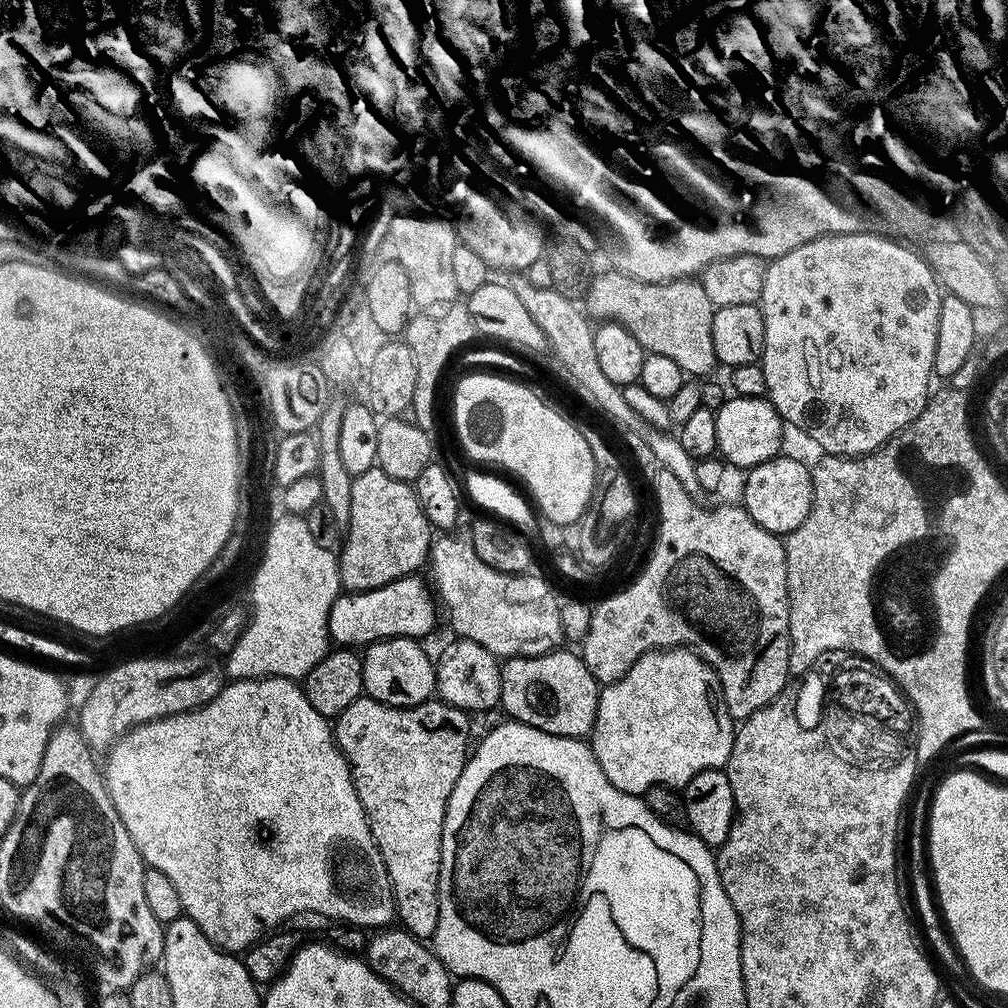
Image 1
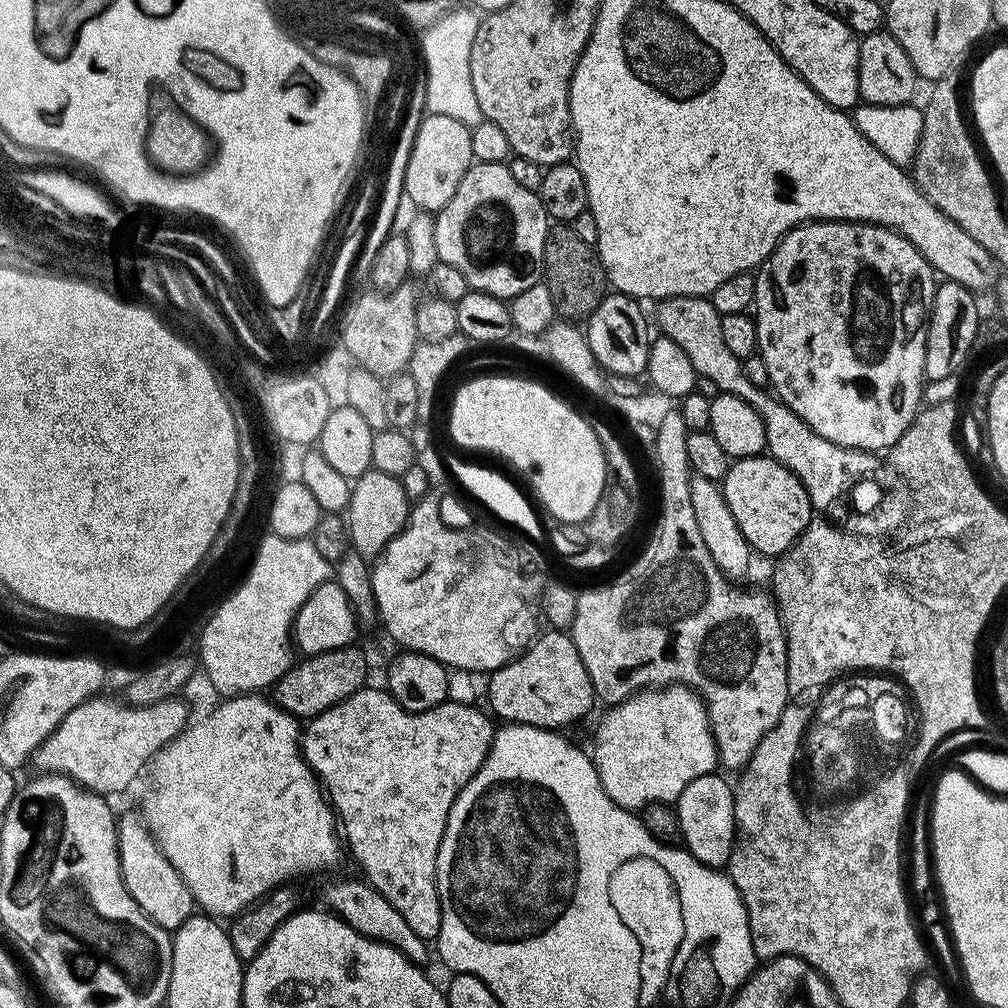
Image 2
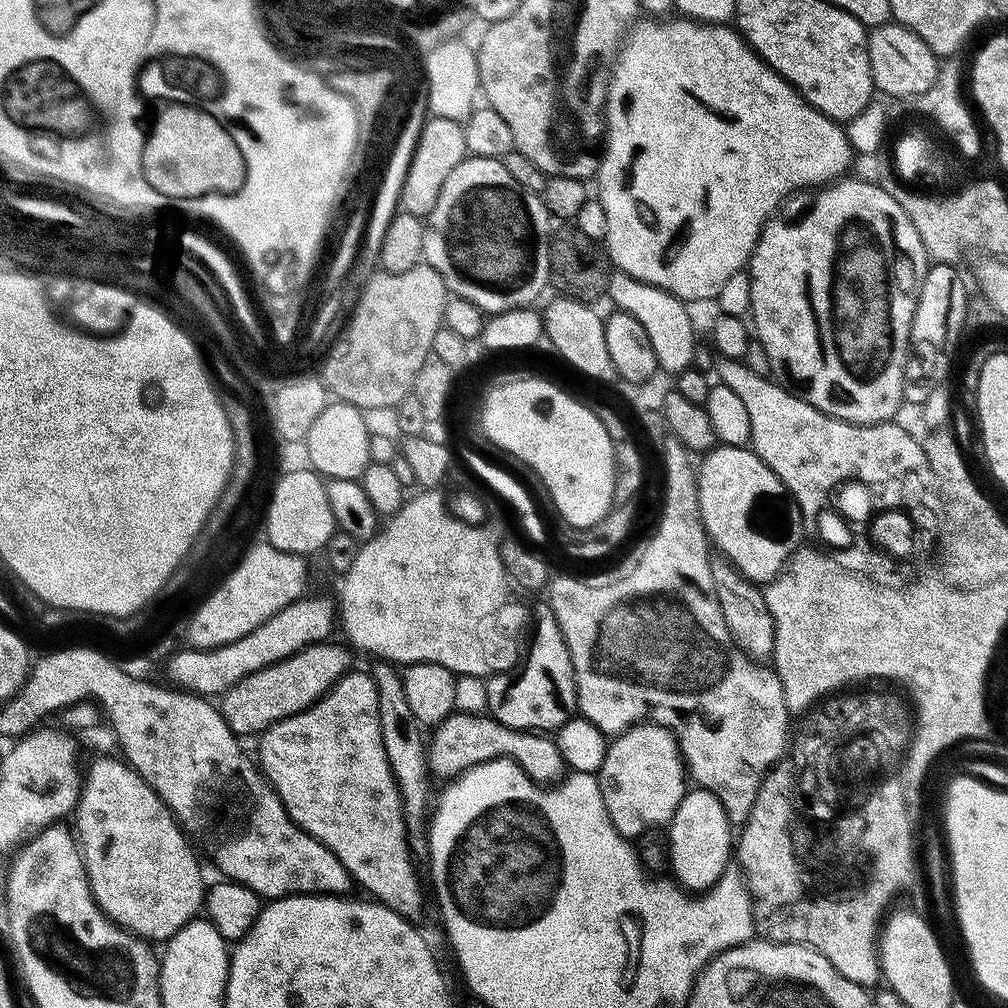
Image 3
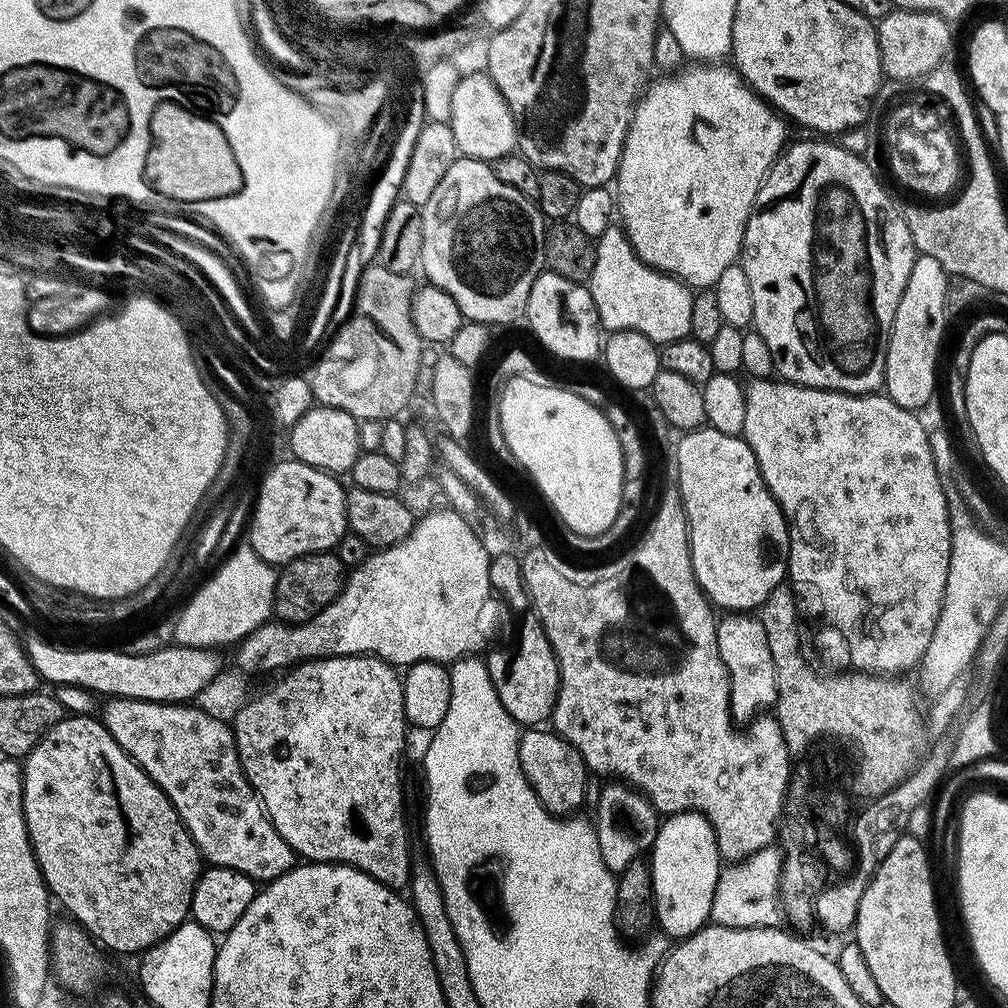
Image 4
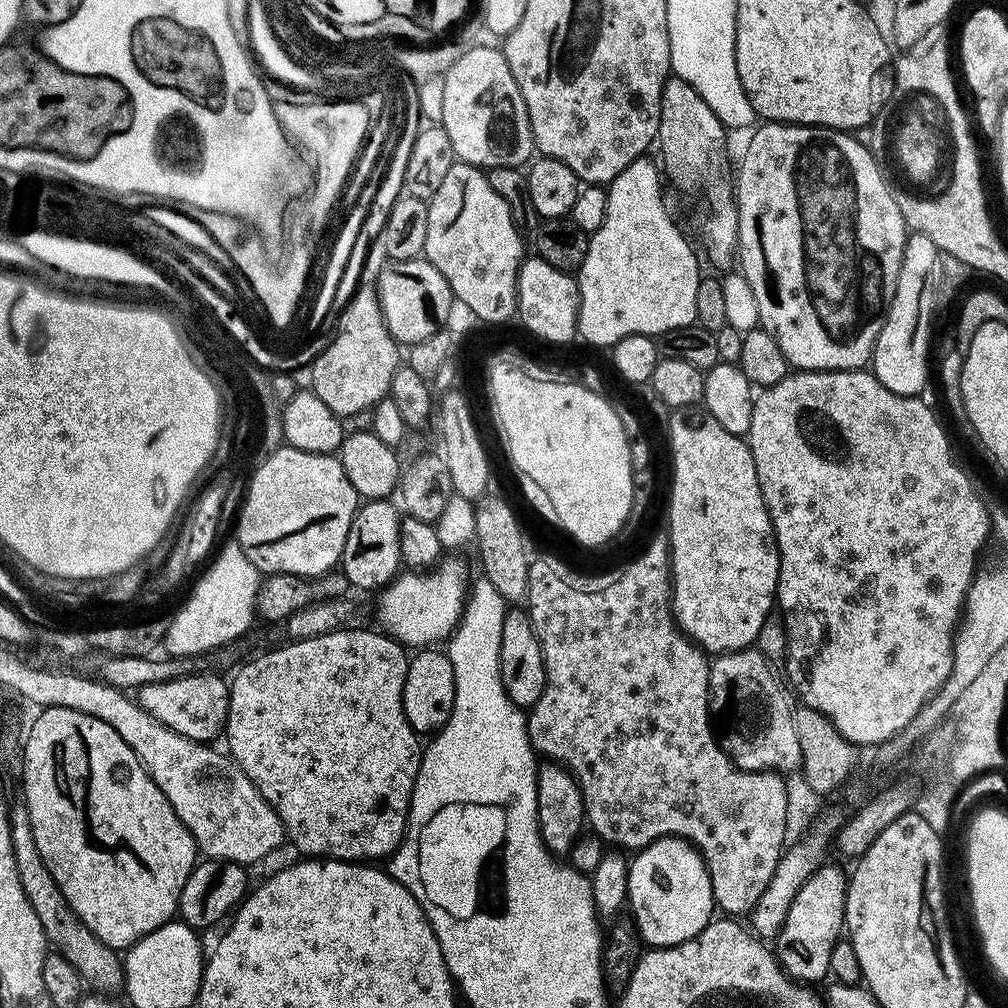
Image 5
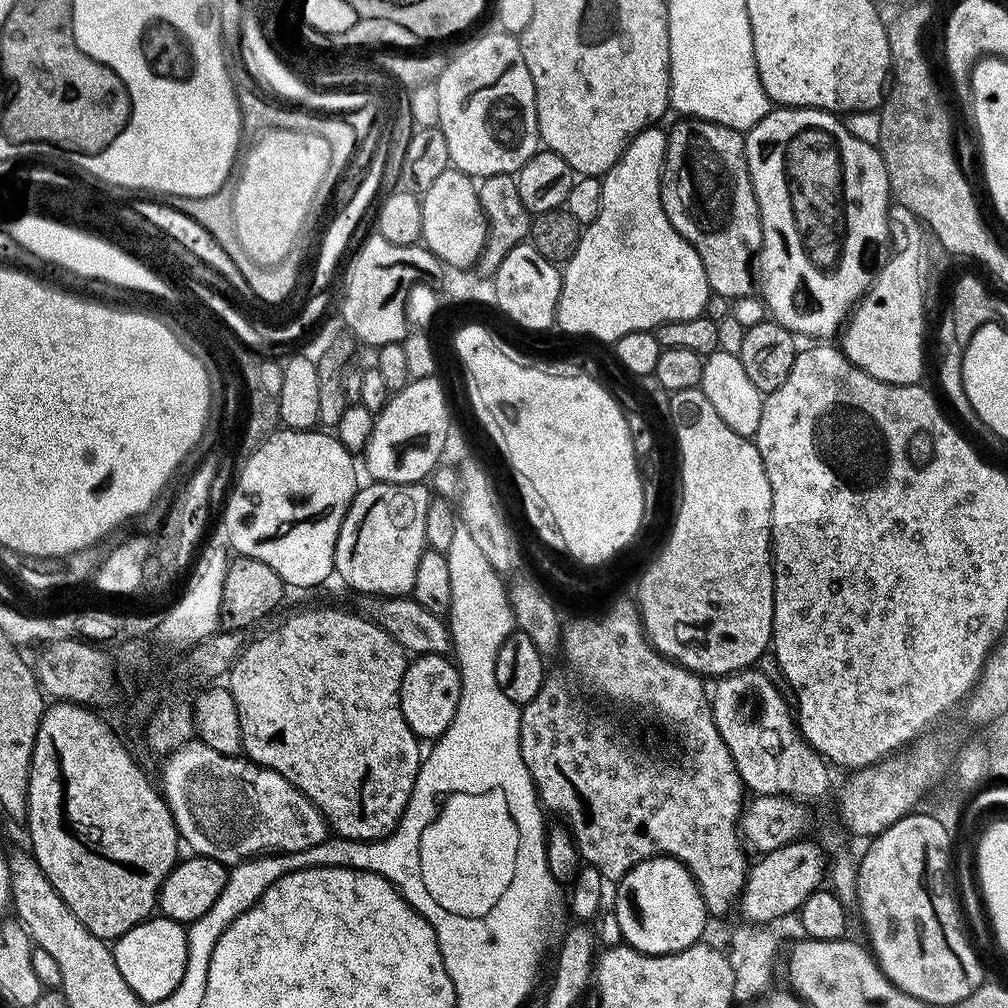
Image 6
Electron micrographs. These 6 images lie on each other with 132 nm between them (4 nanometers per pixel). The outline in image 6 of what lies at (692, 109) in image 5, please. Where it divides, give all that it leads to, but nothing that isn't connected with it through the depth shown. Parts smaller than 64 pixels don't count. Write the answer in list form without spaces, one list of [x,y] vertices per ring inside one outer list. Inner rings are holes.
[[[680,118],[677,121],[666,132],[668,145],[664,148],[664,170],[660,174],[662,210],[666,210],[666,218],[670,218],[674,230],[678,230],[680,237],[690,242],[698,258],[702,258],[706,282],[715,295],[717,292],[725,296],[728,302],[751,296],[754,292],[754,257],[762,242],[762,218],[746,166],[745,133],[709,120]]]

